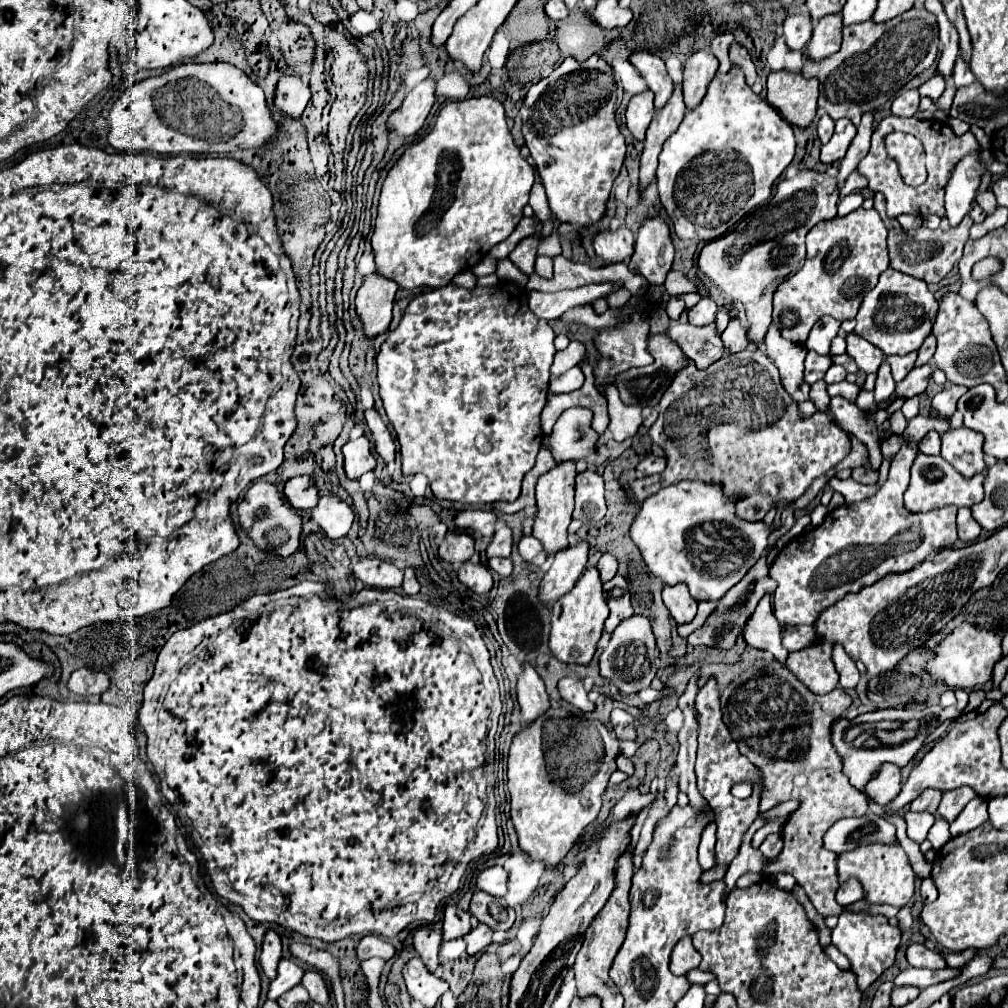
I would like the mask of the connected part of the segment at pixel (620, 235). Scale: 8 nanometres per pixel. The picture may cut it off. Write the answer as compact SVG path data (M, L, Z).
M627 227L599 233L593 241L595 253L597 257L603 259L605 265L627 261L633 255L633 245L635 245L635 237Z

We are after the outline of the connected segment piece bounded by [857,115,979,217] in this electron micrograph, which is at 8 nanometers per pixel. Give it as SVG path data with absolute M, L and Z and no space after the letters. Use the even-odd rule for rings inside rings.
M885 117L883 121L879 121L879 125L873 131L871 137L871 149L867 153L867 157L863 157L863 161L859 163L857 171L867 177L869 181L869 189L883 189L883 195L887 199L887 215L889 217L897 217L903 213L915 215L915 217L927 217L927 215L939 215L945 217L943 211L943 195L945 195L945 187L947 187L947 179L951 179L951 171L955 169L955 163L959 163L959 159L963 159L963 155L971 155L971 151L979 151L979 141L973 133L963 133L963 135L955 135L953 129L943 123L943 121L919 121L915 117ZM889 131L903 131L903 133L911 133L917 135L917 139L923 143L925 147L925 155L927 155L927 181L919 187L909 187L903 183L897 165L885 157L885 147L883 147L883 135Z

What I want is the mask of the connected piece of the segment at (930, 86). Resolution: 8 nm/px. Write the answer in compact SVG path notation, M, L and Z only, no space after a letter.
M935 75L935 77L931 77L929 81L925 81L917 91L919 91L921 97L927 95L927 97L931 97L933 101L937 101L937 99L941 97L943 89L945 89L945 81L941 79L941 75Z

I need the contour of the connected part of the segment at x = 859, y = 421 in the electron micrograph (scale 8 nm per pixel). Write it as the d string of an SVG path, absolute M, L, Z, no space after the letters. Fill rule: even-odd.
M833 397L825 413L843 431L853 433L861 443L867 445L867 449L869 449L869 467L877 471L883 463L883 457L881 457L881 449L879 449L879 435L877 435L875 427L871 425L871 421L867 419L867 415L863 411L859 411L855 403L849 403L843 397Z

